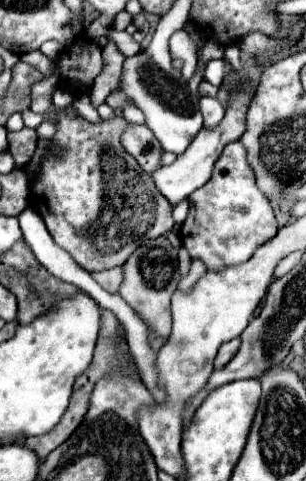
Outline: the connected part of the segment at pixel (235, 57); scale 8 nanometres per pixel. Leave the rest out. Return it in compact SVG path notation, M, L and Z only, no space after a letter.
M234 44L226 47L224 57L232 64L232 67L235 71L242 72L240 50L238 46Z

